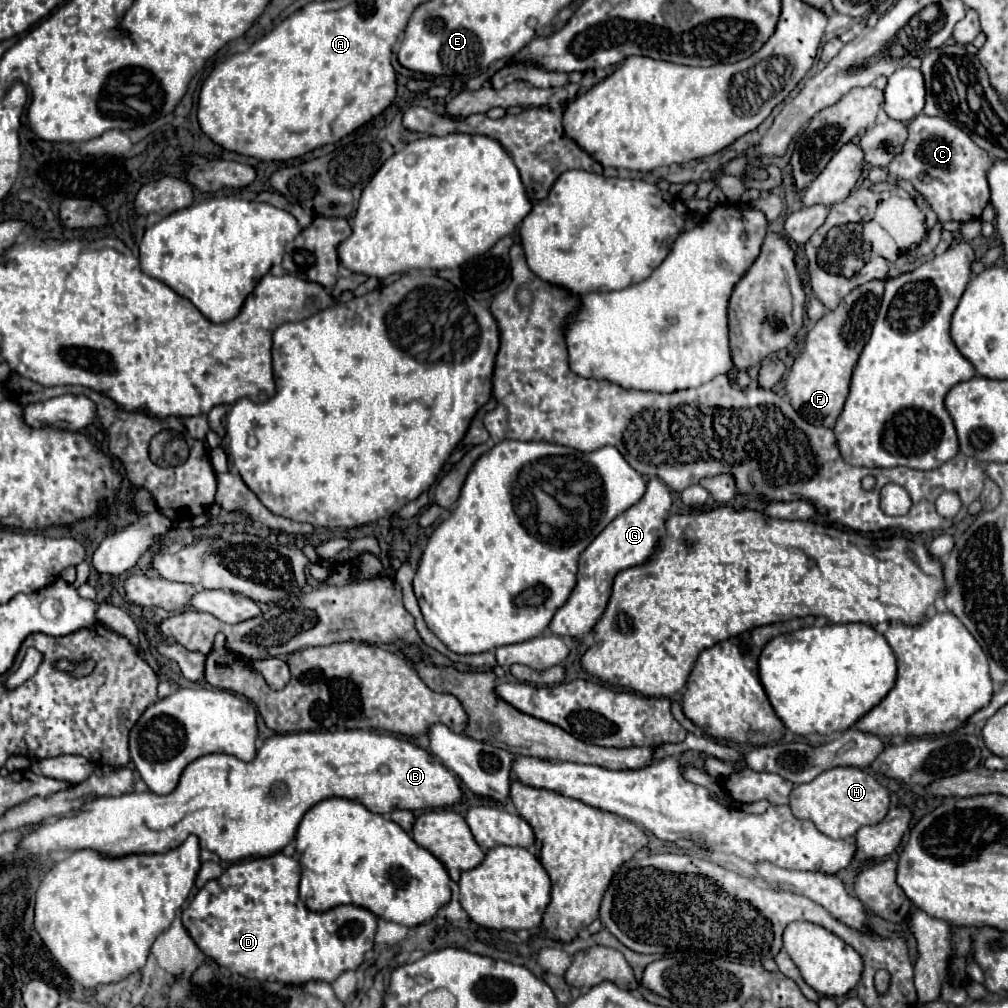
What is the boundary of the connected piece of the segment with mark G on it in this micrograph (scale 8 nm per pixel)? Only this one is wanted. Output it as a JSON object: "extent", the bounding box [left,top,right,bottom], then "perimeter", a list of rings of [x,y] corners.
{"extent":[548,478,672,640],"perimeter":[[[654,478],[648,482],[648,488],[646,488],[646,494],[642,496],[642,500],[636,502],[634,506],[630,506],[620,516],[616,516],[590,542],[590,546],[580,556],[576,586],[574,586],[572,594],[568,596],[568,600],[564,602],[564,606],[560,606],[556,610],[556,614],[548,626],[554,634],[582,640],[586,634],[590,634],[594,630],[596,622],[602,618],[602,614],[608,606],[614,576],[620,570],[626,570],[630,566],[638,566],[652,556],[658,538],[662,538],[662,534],[666,532],[664,520],[666,520],[666,512],[670,510],[670,504],[672,504],[672,498],[670,498],[668,486],[662,480]]]}

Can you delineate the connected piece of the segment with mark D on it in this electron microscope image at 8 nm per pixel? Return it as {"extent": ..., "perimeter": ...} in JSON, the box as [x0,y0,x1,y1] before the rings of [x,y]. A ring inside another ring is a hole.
{"extent":[182,852,376,984],"perimeter":[[[282,852],[232,864],[220,878],[210,880],[194,896],[182,912],[182,924],[206,958],[212,958],[218,966],[244,978],[282,984],[304,984],[310,980],[334,982],[342,972],[356,970],[362,964],[364,954],[372,950],[376,916],[370,910],[352,904],[342,904],[322,914],[308,910],[298,896],[300,872],[302,868],[296,858]]]}

